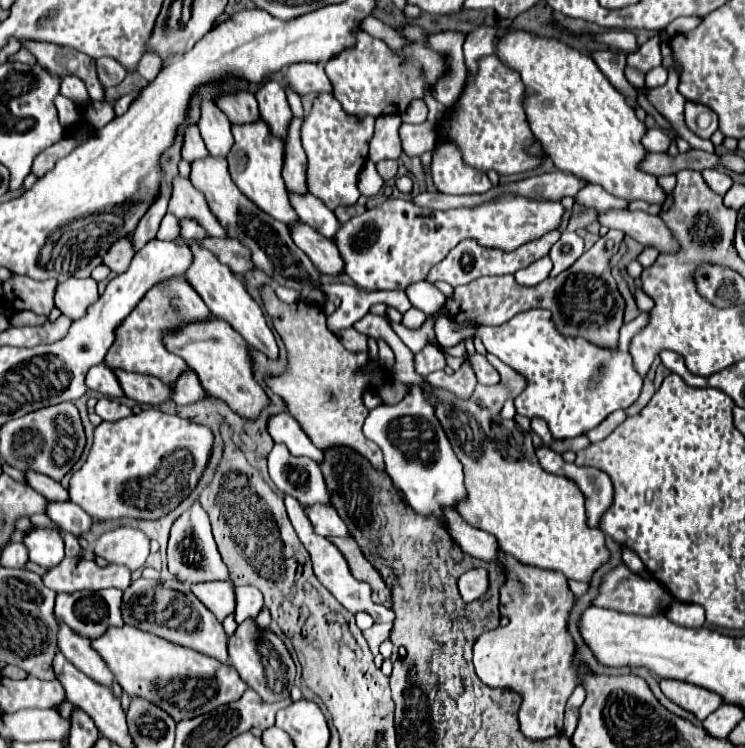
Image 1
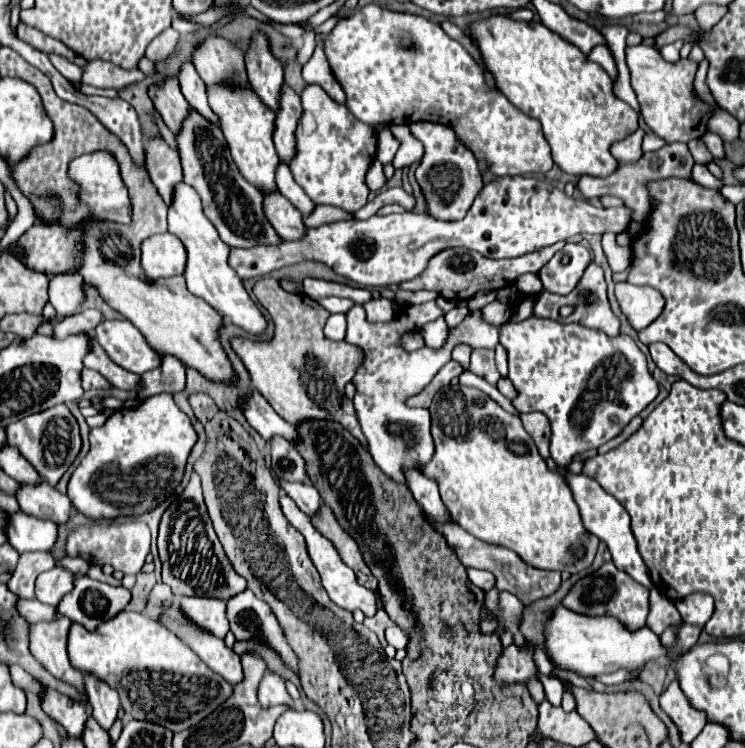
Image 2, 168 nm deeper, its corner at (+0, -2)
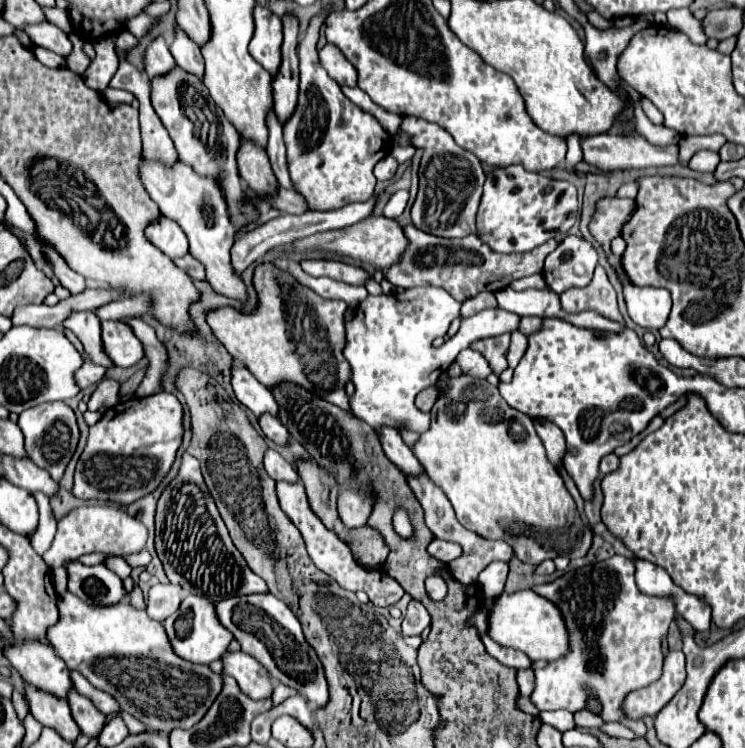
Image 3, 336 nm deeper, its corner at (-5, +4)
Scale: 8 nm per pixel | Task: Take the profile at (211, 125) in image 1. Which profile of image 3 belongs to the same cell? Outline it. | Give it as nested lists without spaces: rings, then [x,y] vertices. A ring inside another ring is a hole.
[[[176,30],[174,42],[170,44],[170,52],[182,70],[186,70],[202,80],[204,60],[202,60],[200,48],[194,46],[194,42],[190,42],[190,38],[186,38],[186,34],[182,34],[182,30]]]

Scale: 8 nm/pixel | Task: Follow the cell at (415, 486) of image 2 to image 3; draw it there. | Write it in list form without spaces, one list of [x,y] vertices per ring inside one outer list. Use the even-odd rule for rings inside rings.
[[[382,430],[380,442],[382,442],[382,448],[384,448],[388,460],[392,460],[406,476],[418,478],[424,474],[424,466],[414,456],[414,452],[402,442],[402,438],[396,430]]]

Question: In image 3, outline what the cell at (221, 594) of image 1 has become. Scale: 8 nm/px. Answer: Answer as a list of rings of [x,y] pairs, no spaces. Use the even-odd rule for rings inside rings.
[[[186,596],[180,604],[180,610],[174,616],[170,616],[164,622],[164,626],[166,626],[168,638],[174,646],[174,650],[182,658],[186,658],[190,662],[198,662],[198,664],[210,664],[210,662],[218,660],[226,652],[226,648],[232,640],[230,630],[226,630],[226,626],[222,626],[222,622],[218,620],[214,602],[210,602],[208,598],[202,598],[202,596]],[[190,622],[192,622],[192,628],[190,628]]]

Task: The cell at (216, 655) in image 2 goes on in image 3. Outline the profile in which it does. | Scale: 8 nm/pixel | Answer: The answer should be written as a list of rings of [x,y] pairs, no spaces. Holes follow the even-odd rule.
[[[228,650],[222,654],[220,660],[222,660],[222,674],[236,678],[244,694],[248,694],[254,700],[272,696],[268,672],[258,660],[250,658],[244,652],[228,652]]]

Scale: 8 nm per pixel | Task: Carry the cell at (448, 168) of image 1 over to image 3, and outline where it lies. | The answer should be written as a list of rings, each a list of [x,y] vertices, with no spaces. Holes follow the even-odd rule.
[[[406,116],[400,130],[412,138],[412,146],[424,150],[420,164],[420,190],[412,206],[414,226],[428,234],[446,238],[462,238],[466,234],[472,234],[484,184],[484,170],[480,160],[468,150],[456,146],[454,138],[434,122]]]

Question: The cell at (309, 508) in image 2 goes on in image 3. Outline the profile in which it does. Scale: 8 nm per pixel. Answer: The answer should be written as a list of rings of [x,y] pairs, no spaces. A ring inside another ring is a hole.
[[[268,450],[266,452],[266,458],[264,458],[264,466],[266,466],[266,472],[270,474],[270,478],[274,478],[276,482],[278,480],[284,480],[284,482],[290,482],[290,484],[298,484],[300,480],[300,474],[296,470],[294,464],[286,462],[278,452],[274,450]]]

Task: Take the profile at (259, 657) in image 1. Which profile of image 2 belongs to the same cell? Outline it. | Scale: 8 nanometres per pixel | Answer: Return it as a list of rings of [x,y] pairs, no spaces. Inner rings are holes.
[[[265,672],[261,684],[259,684],[259,702],[263,706],[275,706],[275,704],[283,704],[287,708],[295,708],[291,696],[285,690],[285,682],[273,674],[273,672]]]

